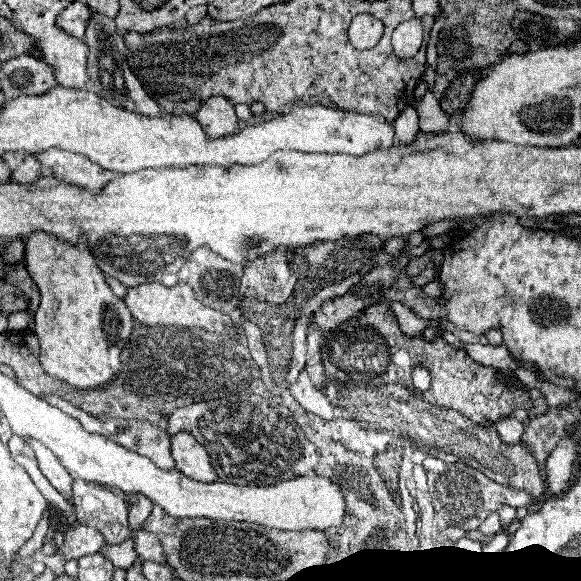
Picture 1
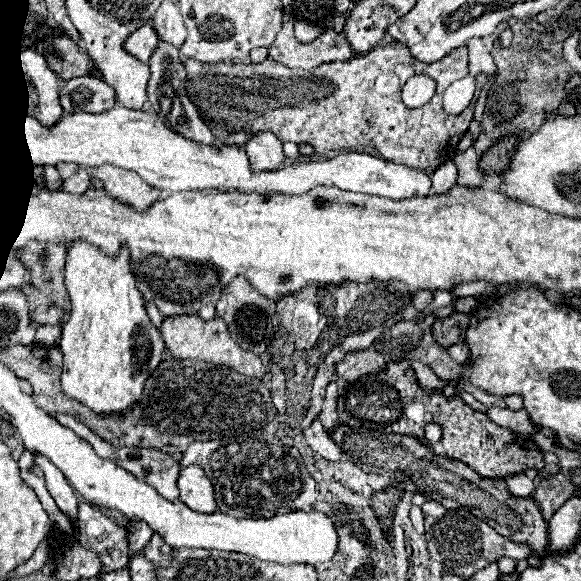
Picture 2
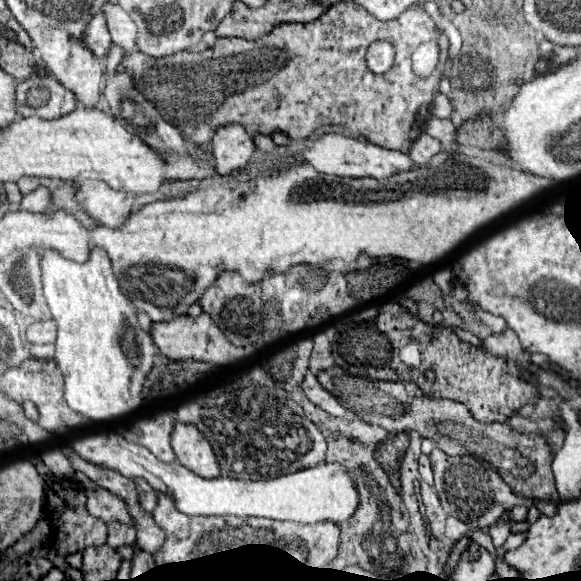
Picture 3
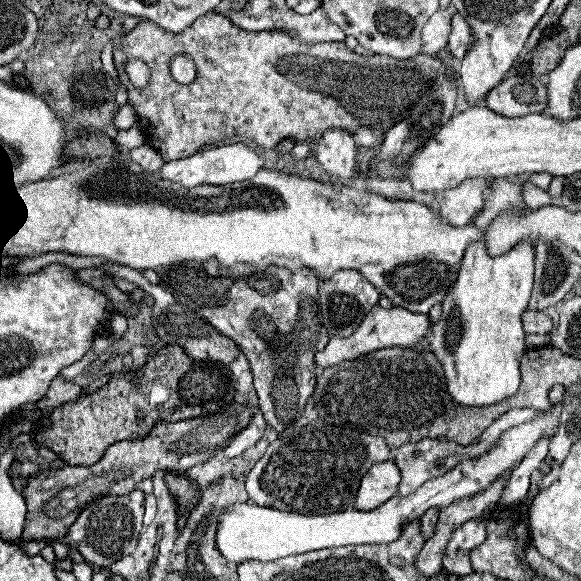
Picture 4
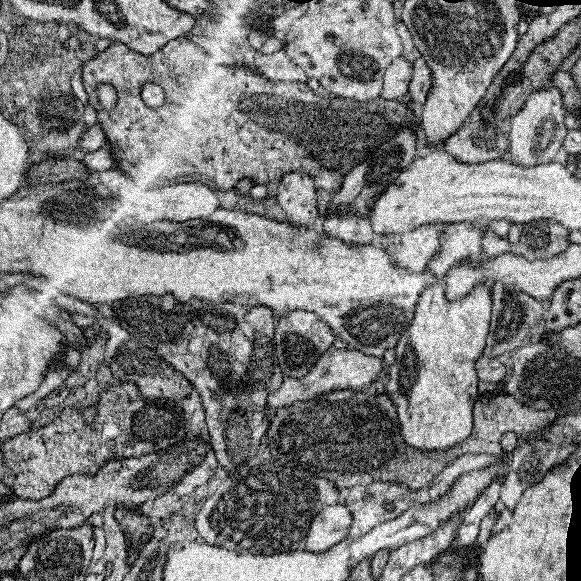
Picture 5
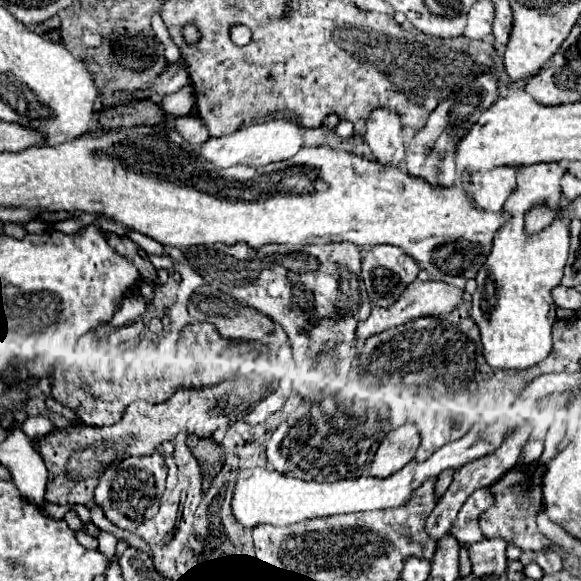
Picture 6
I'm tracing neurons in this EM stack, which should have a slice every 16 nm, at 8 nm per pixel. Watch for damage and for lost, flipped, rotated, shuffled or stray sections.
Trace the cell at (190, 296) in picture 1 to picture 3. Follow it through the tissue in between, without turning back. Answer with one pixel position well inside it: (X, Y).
(183, 339)

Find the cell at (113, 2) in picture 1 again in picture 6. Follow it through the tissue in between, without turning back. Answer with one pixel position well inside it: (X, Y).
(479, 24)

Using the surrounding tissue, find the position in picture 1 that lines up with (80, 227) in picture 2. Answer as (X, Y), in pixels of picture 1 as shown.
(34, 218)

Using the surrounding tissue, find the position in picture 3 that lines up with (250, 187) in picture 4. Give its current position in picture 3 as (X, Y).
(320, 180)

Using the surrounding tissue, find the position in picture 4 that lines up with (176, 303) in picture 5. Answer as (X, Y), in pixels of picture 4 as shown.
(220, 266)

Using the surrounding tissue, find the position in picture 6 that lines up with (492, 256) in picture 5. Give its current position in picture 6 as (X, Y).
(570, 197)

